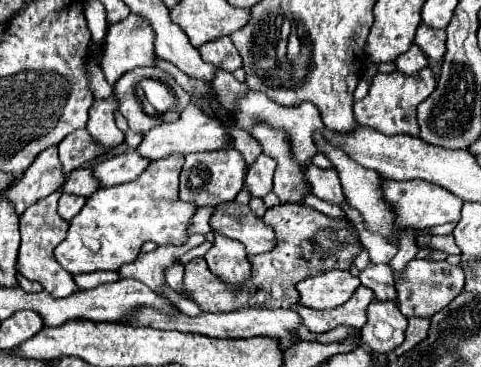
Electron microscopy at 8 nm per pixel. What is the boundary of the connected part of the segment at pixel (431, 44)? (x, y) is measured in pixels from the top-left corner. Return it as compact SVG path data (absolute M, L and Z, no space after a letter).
M424 24L418 26L416 30L416 38L414 38L414 44L418 48L422 48L422 52L428 56L428 58L434 58L434 60L442 60L444 52L446 52L446 32L444 30L434 30L434 28L428 28Z

